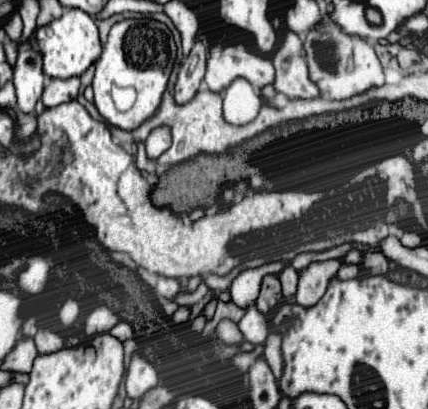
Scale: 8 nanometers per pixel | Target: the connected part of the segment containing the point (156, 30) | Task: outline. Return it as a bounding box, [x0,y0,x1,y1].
[93,18,177,130]

